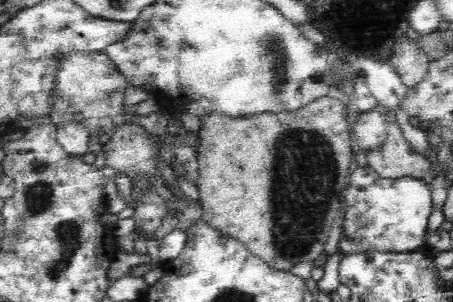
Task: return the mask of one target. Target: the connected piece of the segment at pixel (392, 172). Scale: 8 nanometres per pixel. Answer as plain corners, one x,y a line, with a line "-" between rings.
396,121
389,124
387,132
387,142
378,151
366,153
368,165
384,179
411,177
432,185
437,175
432,171
433,160
412,148

